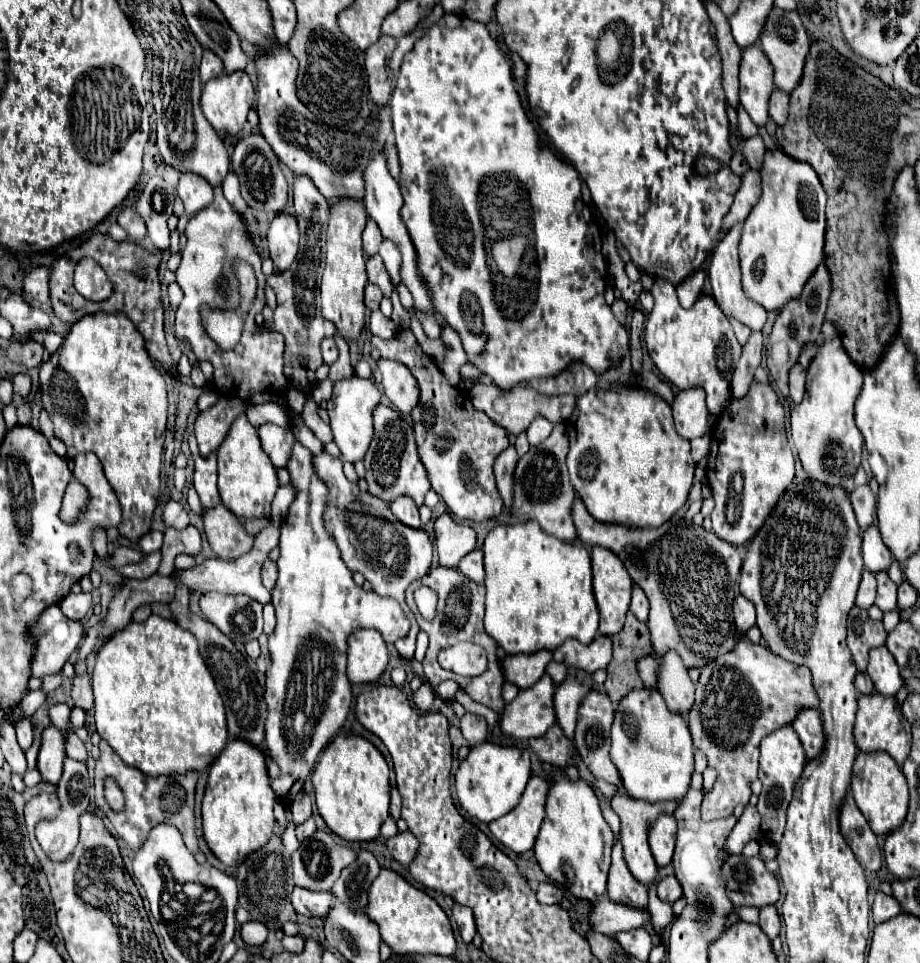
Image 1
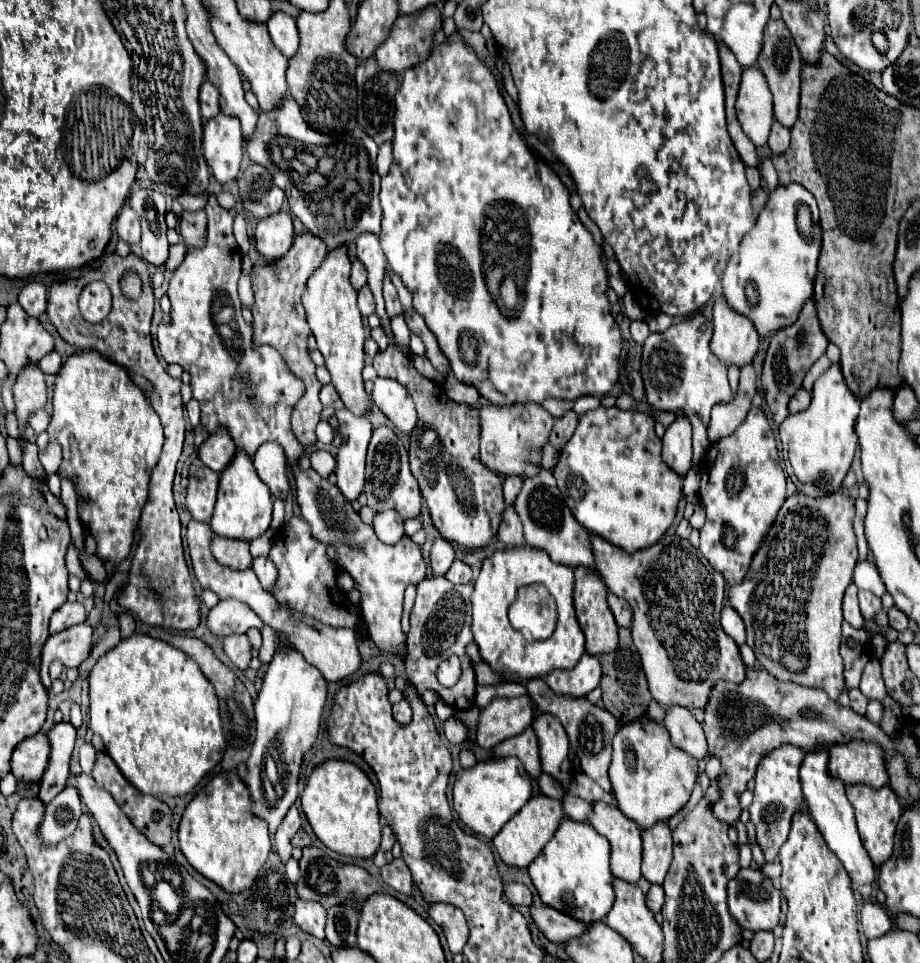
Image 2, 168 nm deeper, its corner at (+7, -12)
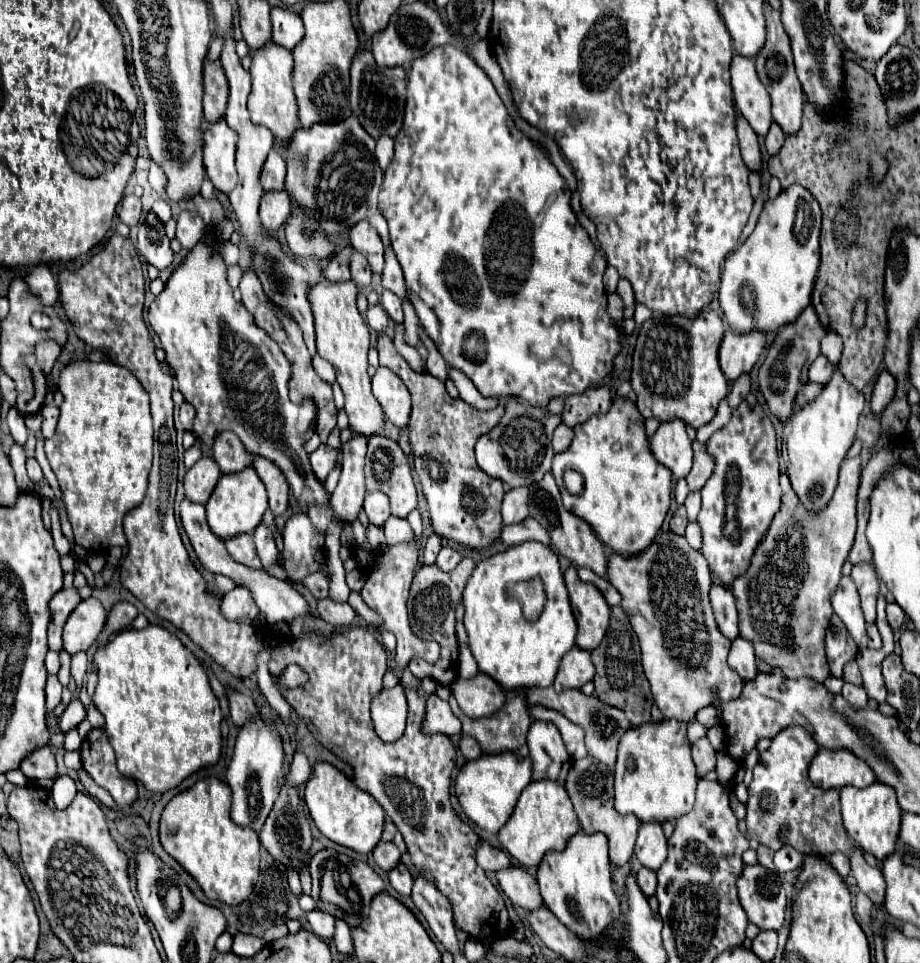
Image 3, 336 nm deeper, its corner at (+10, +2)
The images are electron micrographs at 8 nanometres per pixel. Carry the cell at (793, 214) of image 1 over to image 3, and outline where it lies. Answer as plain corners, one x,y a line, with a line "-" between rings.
793,184
791,188
781,190
773,200
765,202
755,230
737,250
727,256
721,272
719,302
727,324
735,332
779,330
783,324
793,322
801,310
811,304
811,290
820,265
820,229
821,208
813,194
801,184

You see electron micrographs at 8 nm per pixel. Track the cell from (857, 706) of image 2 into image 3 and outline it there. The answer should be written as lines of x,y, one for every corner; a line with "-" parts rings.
845,684
843,686
843,690
841,690
841,694
843,694
843,698
845,700
849,700
853,706
857,706
857,708
865,708
867,706
867,692
861,688
861,686
853,686
853,684

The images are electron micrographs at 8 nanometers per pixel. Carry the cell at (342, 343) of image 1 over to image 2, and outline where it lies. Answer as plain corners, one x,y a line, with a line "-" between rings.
326,384
322,388
320,400
322,400
324,406
332,406
332,408
338,408
338,410
344,408
344,404
342,404
342,400
340,400
340,396
338,396
338,392
336,392
336,388
332,384

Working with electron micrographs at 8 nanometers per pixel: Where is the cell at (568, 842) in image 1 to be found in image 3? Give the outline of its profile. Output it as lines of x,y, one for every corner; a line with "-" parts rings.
579,830
565,850
551,850
541,860
537,868
537,884
545,906
575,934
581,938
597,938
607,934
609,928
619,920
621,908
619,898
613,890
611,862
609,862
609,844
605,834
585,834

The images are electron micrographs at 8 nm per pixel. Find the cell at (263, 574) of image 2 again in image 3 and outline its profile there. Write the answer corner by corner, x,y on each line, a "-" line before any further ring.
259,524
259,526
255,528
255,532
253,532
253,538
255,538
257,554
259,554
261,562
263,562
263,568
265,568
265,570
271,568
271,566
281,558
279,548
277,548
273,536
271,536
271,530
265,528
263,524

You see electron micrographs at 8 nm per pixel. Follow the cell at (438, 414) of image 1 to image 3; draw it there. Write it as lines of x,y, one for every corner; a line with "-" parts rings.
381,332
377,338
379,364
391,368
413,396
413,412
409,420
409,442
411,454
415,460
415,472
423,486
423,494
429,504
431,522
435,534
447,540
455,540
467,548
485,548
499,538
503,520
501,520
501,502
503,502
503,482
499,478
489,478
475,460
473,446
477,438
489,432
503,416
503,402
489,412
469,406
461,398
451,398
445,390
445,384
433,378
429,372
415,372
395,350
393,340

